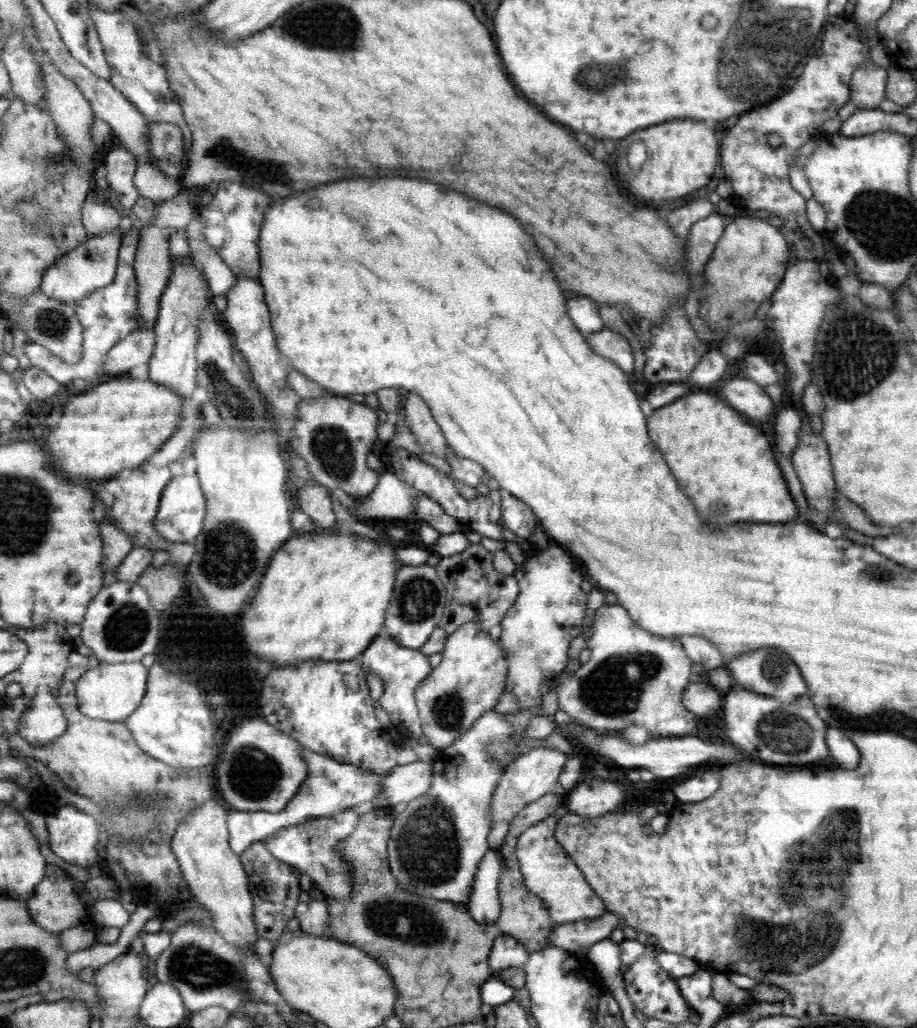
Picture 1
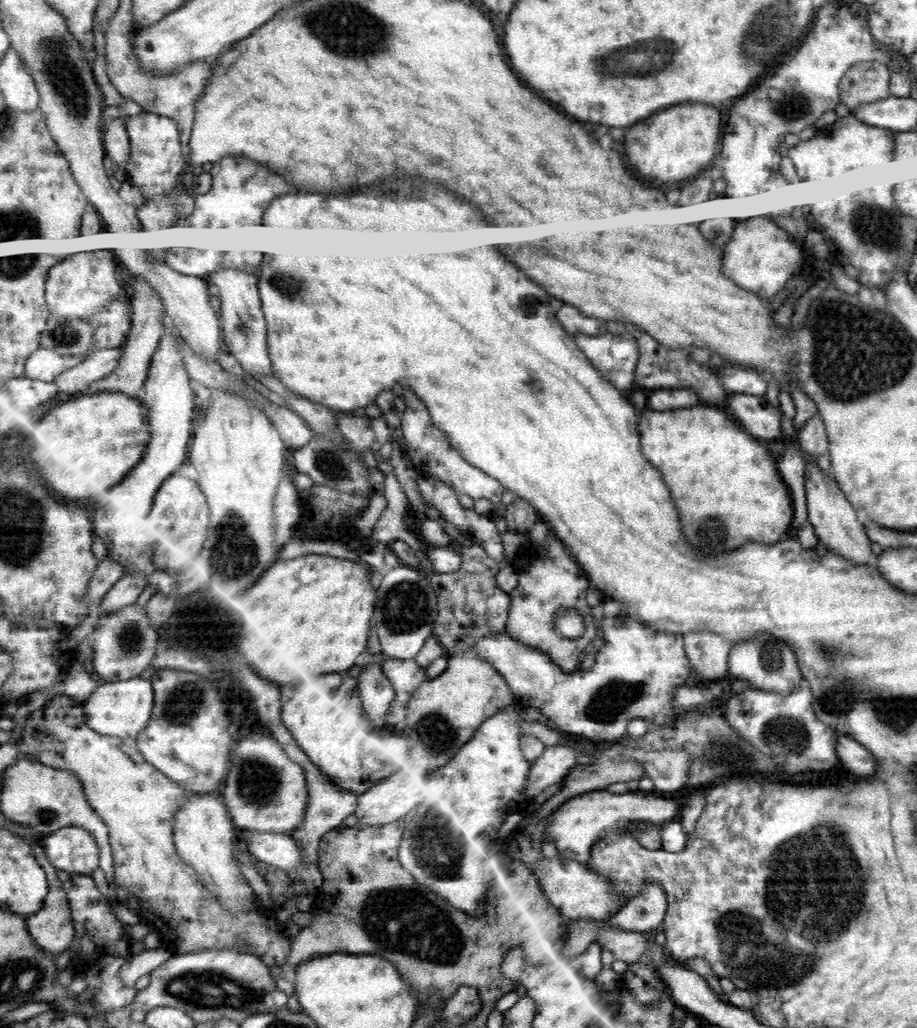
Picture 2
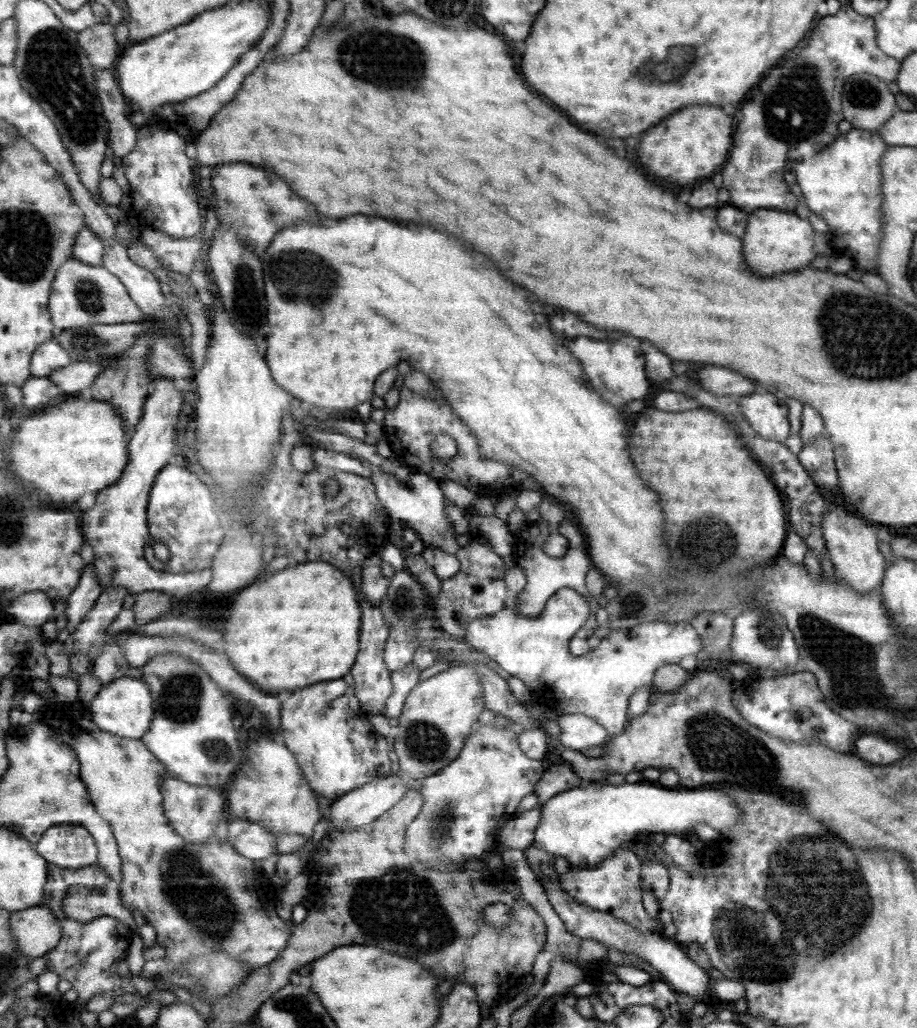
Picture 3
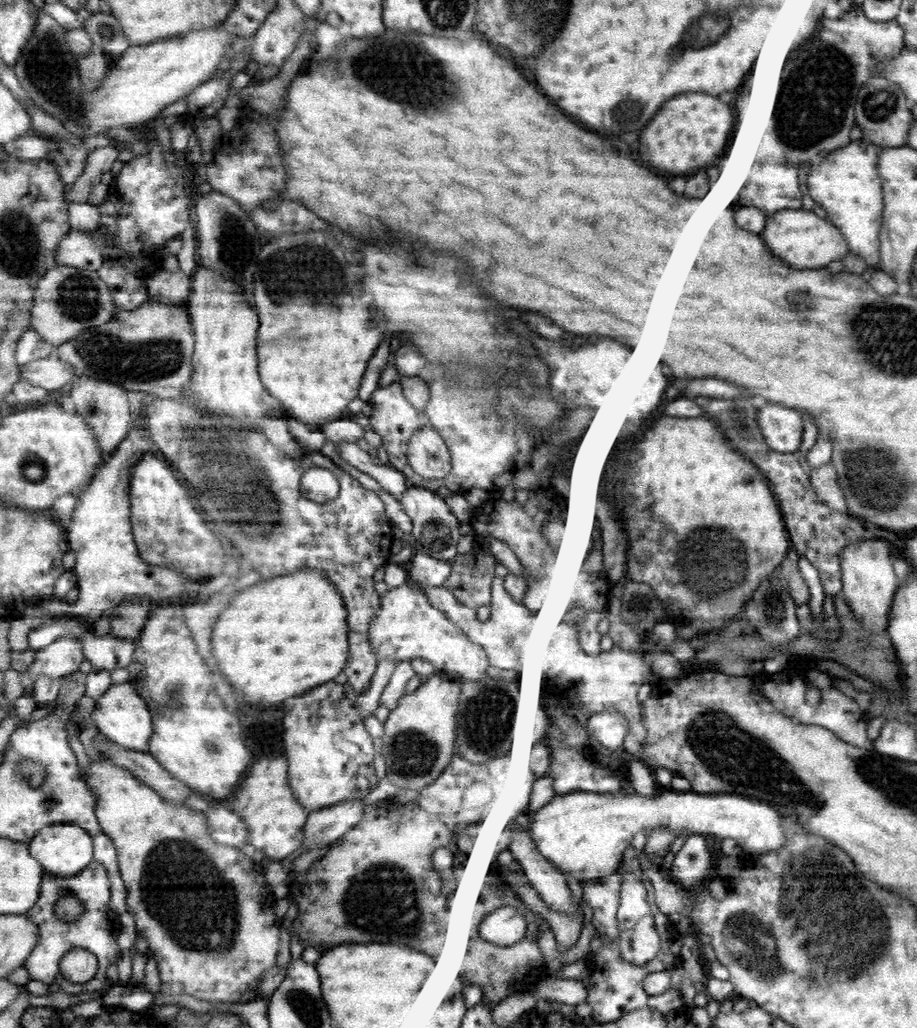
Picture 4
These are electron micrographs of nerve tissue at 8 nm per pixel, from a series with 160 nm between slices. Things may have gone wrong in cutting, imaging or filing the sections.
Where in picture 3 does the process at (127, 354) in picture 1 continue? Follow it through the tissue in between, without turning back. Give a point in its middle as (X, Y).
(80, 376)

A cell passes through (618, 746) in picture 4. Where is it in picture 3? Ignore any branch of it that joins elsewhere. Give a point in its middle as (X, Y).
(579, 731)

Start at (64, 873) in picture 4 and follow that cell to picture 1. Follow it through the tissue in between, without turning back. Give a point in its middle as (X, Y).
(74, 836)

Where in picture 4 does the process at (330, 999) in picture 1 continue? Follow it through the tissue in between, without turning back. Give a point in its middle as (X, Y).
(374, 990)

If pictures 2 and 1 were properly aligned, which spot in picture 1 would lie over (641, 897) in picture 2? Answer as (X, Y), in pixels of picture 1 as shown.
(643, 892)

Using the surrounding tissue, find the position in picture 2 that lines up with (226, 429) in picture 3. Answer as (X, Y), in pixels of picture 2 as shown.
(224, 436)

